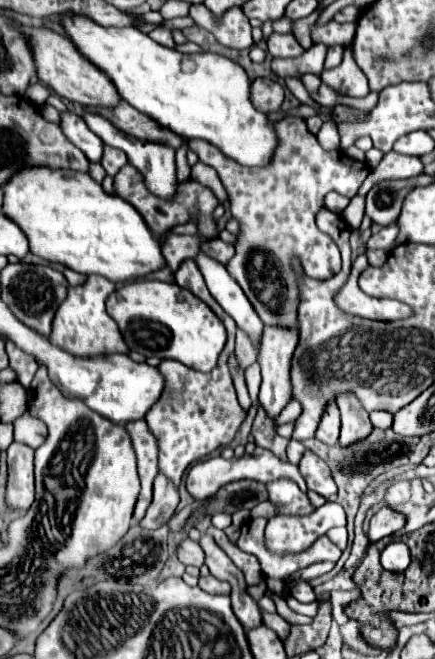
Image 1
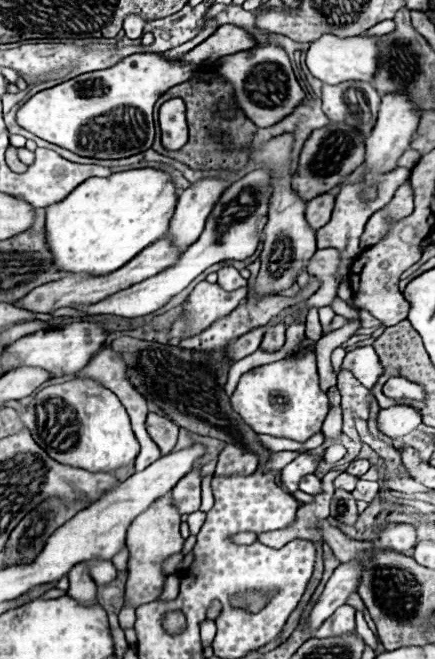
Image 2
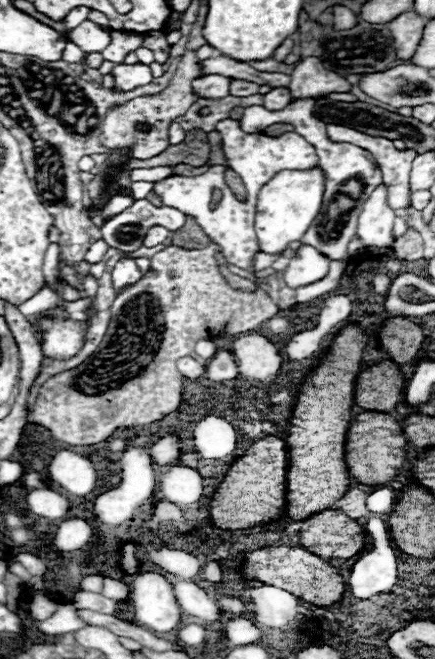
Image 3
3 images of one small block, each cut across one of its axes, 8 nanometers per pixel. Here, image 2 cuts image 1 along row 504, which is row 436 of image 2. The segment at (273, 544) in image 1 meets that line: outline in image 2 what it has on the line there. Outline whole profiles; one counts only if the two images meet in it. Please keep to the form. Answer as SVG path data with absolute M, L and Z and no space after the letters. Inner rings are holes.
M338 406L338 408L330 410L330 414L322 426L324 442L336 442L340 438L340 432L342 432L342 410Z

